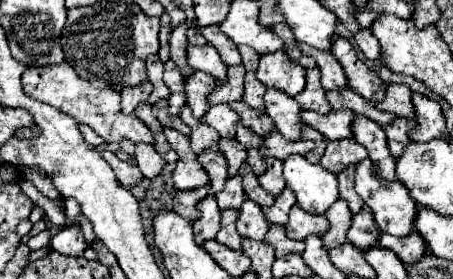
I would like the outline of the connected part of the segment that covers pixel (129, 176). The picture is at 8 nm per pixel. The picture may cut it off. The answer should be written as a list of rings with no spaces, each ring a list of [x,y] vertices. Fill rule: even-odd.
[[[107,151],[107,157],[105,157],[105,159],[107,159],[109,165],[113,167],[113,171],[115,171],[115,175],[117,175],[117,181],[119,181],[125,189],[131,191],[135,185],[141,183],[143,175],[141,175],[137,163],[133,163],[133,161],[121,161],[121,159],[119,159],[115,153],[111,153],[111,151]]]

